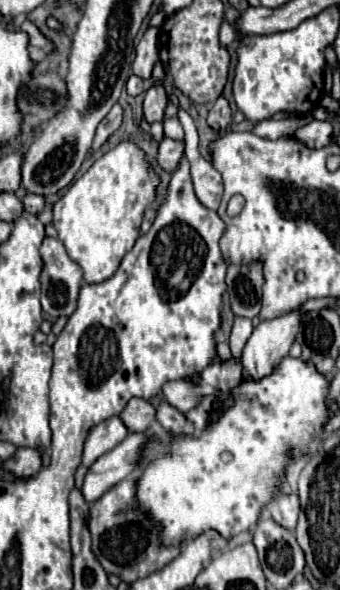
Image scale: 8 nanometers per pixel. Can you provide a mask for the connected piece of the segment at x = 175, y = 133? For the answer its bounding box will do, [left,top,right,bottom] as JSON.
[164,105,184,141]

